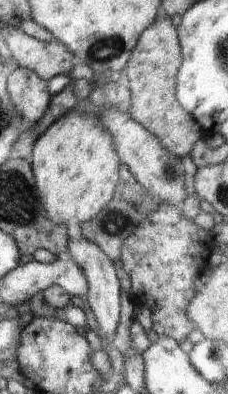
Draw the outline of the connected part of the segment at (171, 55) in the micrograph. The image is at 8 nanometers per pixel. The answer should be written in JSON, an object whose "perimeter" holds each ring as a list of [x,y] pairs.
{"perimeter":[[[163,16],[161,20],[153,22],[153,28],[149,27],[149,32],[145,32],[145,36],[141,36],[141,44],[137,44],[133,60],[128,60],[123,77],[128,88],[133,88],[133,110],[129,110],[131,116],[153,133],[153,136],[159,138],[161,144],[178,158],[189,155],[201,136],[200,124],[183,110],[180,101],[177,102],[175,98],[175,76],[181,66],[179,44],[177,30],[171,24],[171,18]]]}

